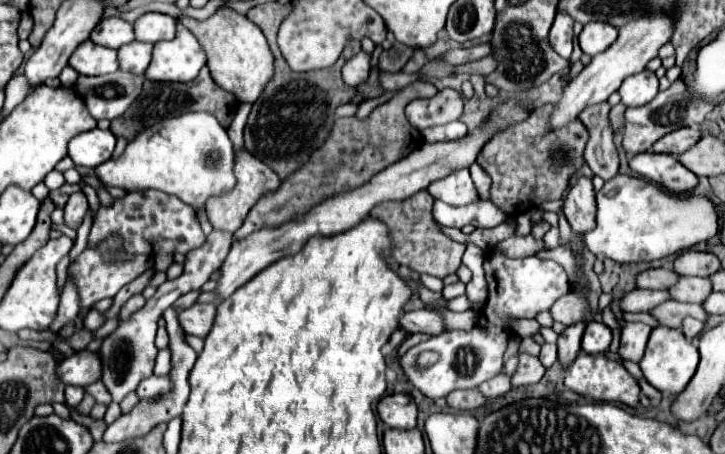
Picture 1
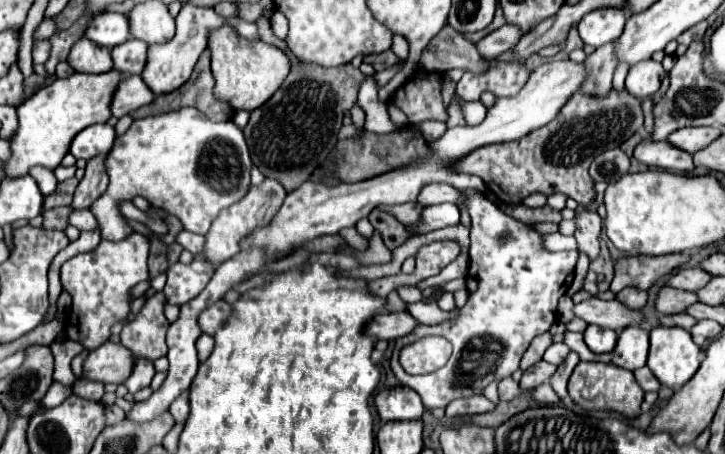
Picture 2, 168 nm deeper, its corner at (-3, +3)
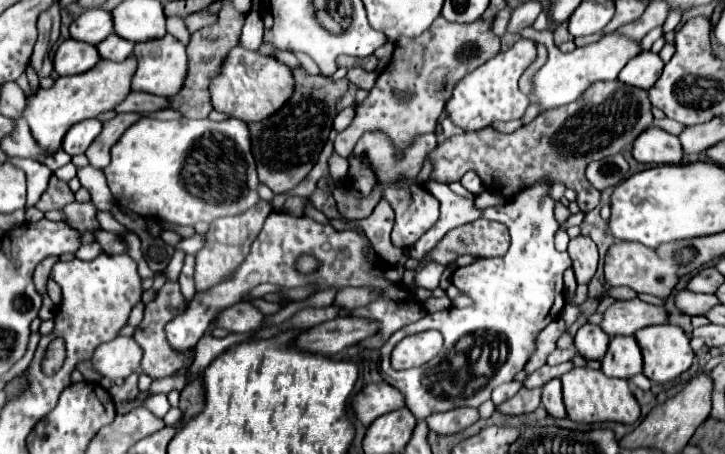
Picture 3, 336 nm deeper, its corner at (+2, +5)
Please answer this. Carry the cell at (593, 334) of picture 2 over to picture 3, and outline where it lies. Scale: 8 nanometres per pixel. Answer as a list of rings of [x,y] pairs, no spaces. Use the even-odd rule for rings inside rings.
[[[596,324],[582,326],[574,336],[574,346],[578,354],[586,360],[600,360],[608,350],[608,342],[610,338]]]

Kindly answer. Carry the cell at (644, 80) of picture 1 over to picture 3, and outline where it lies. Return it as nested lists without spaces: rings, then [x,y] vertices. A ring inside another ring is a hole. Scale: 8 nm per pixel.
[[[642,52],[638,56],[634,56],[620,72],[618,80],[630,86],[638,86],[638,88],[652,88],[652,84],[660,78],[664,68],[664,62],[658,54],[654,52]]]

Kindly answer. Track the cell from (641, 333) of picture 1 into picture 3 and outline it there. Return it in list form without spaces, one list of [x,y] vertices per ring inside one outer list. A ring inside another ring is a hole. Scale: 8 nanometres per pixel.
[[[616,336],[610,340],[608,352],[602,358],[602,372],[626,380],[642,372],[642,356],[634,336]]]

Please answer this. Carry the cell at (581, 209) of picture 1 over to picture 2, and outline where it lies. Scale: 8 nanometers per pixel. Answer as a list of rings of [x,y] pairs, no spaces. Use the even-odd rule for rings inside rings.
[[[581,208],[575,212],[575,240],[579,250],[585,252],[589,258],[599,254],[599,234],[601,234],[601,216],[591,208]]]

